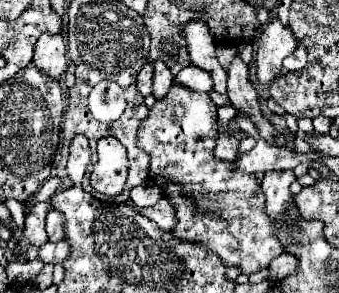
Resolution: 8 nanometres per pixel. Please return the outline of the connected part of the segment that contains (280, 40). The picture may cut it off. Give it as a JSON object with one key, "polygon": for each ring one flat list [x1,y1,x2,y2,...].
{"polygon":[[273,17,261,31,261,37,257,39,257,51,255,51,255,65,257,65,257,79,259,83,271,83,279,71,281,61,295,51,297,43,289,27,281,25,279,17]]}

